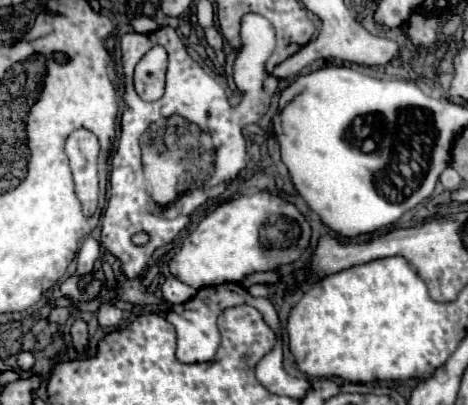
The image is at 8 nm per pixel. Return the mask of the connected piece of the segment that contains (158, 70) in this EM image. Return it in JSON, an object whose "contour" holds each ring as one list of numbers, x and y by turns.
{"contour":[[153,46,135,68,135,90,143,100,159,100,165,90,167,52,163,46]]}

